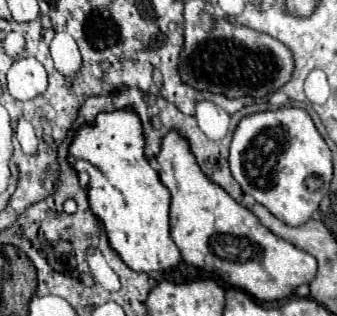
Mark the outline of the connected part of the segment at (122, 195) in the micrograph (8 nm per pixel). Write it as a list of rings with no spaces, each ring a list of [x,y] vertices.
[[[132,107],[114,109],[106,113],[98,113],[92,123],[84,123],[70,147],[68,147],[68,163],[74,167],[76,173],[88,173],[88,203],[90,211],[102,221],[110,247],[122,257],[122,261],[138,273],[158,273],[180,263],[180,251],[170,237],[170,195],[168,189],[160,183],[152,161],[144,155],[144,131],[140,117]]]

